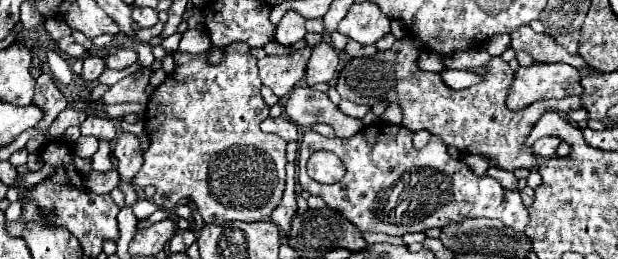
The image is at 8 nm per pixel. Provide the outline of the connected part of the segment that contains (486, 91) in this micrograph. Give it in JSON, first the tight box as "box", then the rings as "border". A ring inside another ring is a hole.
{"box":[338,37,582,171],"border":[[[404,37],[397,40],[392,49],[378,51],[368,59],[352,59],[342,71],[338,81],[338,93],[342,99],[354,101],[358,105],[374,105],[376,101],[400,103],[403,111],[402,125],[417,132],[430,131],[440,137],[446,147],[456,149],[462,155],[480,155],[488,161],[494,161],[496,167],[514,171],[518,167],[532,169],[538,165],[538,157],[532,147],[526,145],[526,139],[540,119],[542,111],[552,109],[560,112],[572,111],[582,107],[580,97],[536,101],[526,109],[512,111],[506,105],[506,95],[514,81],[514,71],[500,57],[494,57],[488,63],[486,81],[470,89],[452,89],[440,77],[440,73],[428,73],[416,69],[416,60],[424,47],[416,37]]]}

